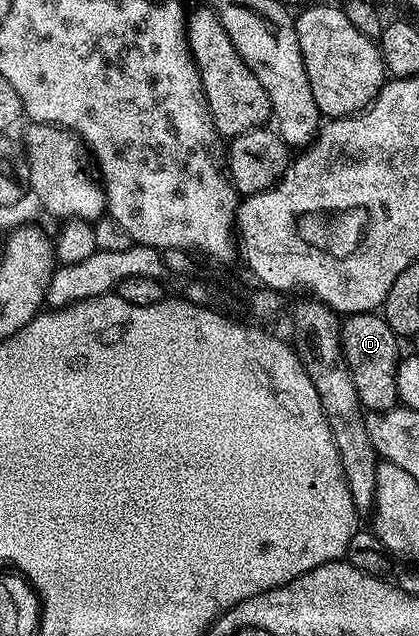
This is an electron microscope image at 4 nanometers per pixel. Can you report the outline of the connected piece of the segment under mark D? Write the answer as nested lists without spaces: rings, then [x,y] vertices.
[[[366,311],[349,315],[342,320],[343,352],[353,373],[353,385],[357,385],[357,397],[368,412],[389,411],[399,403],[397,393],[397,369],[401,358],[400,340],[395,330],[383,319],[382,314]]]

